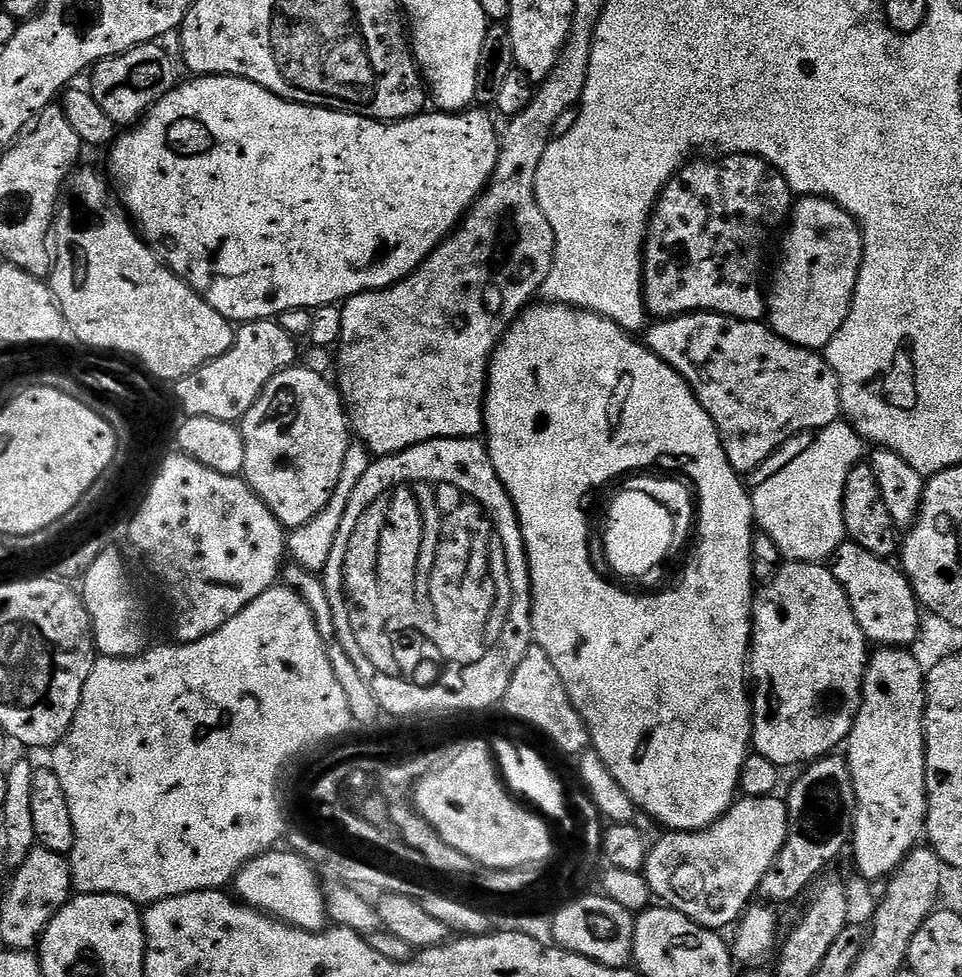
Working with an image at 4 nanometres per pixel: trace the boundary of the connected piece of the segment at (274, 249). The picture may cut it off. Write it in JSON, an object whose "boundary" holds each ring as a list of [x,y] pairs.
{"boundary":[[[197,76],[195,78],[188,78],[185,84],[184,81],[177,83],[175,88],[170,89],[149,110],[148,115],[143,120],[139,121],[131,130],[121,131],[124,133],[121,136],[119,133],[113,139],[110,147],[107,149],[107,152],[109,151],[108,172],[112,175],[113,182],[116,183],[114,192],[118,197],[119,203],[123,205],[127,215],[133,221],[137,220],[135,223],[138,225],[139,231],[146,237],[147,243],[151,244],[153,249],[156,250],[164,248],[162,260],[171,275],[179,276],[185,284],[189,284],[192,291],[198,293],[200,299],[206,301],[208,306],[214,309],[217,316],[224,317],[225,321],[251,322],[254,320],[271,320],[279,318],[286,310],[298,310],[299,308],[315,310],[322,307],[323,304],[339,305],[350,297],[357,296],[363,292],[378,292],[381,288],[390,288],[400,280],[405,280],[442,241],[447,240],[449,235],[460,227],[464,217],[471,211],[473,204],[483,194],[484,188],[490,182],[490,178],[496,169],[498,154],[500,153],[501,137],[498,135],[498,128],[496,132],[495,122],[484,112],[487,111],[465,110],[463,112],[442,112],[439,110],[428,110],[421,115],[413,116],[411,120],[398,120],[385,123],[383,120],[371,120],[365,116],[356,116],[353,112],[336,112],[332,108],[313,108],[311,104],[295,104],[293,100],[284,100],[278,94],[274,94],[254,82],[243,80],[237,76]]]}

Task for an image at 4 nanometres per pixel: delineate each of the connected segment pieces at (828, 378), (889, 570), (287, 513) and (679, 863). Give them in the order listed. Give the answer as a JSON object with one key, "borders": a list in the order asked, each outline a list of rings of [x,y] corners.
{"borders":[[[[688,312],[669,320],[657,319],[653,324],[646,332],[648,348],[691,386],[706,414],[710,414],[722,438],[722,450],[726,450],[726,458],[736,472],[747,474],[762,467],[799,432],[815,434],[841,419],[840,383],[827,360],[819,351],[782,339],[767,323],[735,320],[717,312]]],[[[845,542],[830,557],[830,567],[834,578],[838,578],[842,590],[848,595],[848,601],[854,610],[854,618],[858,618],[858,626],[873,645],[902,649],[914,645],[920,632],[922,605],[916,595],[912,593],[912,583],[908,581],[907,576],[897,565],[895,568],[892,562],[885,557],[875,556],[862,546]]],[[[293,366],[274,374],[262,390],[258,402],[239,421],[238,427],[246,446],[246,462],[242,473],[256,497],[275,514],[285,529],[301,528],[322,510],[338,486],[342,462],[350,443],[350,421],[339,387],[312,368]]],[[[744,796],[718,822],[700,832],[663,833],[649,847],[642,874],[661,903],[686,914],[696,925],[721,931],[739,921],[759,891],[762,878],[785,844],[788,826],[788,805],[781,797]]]]}

